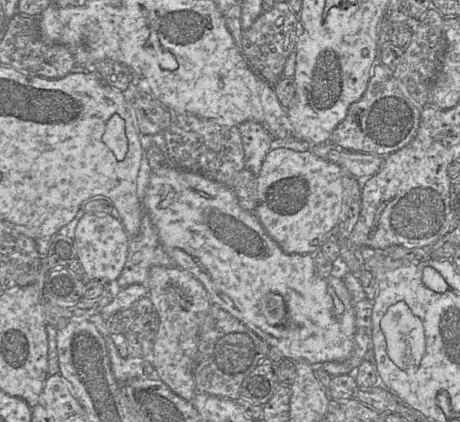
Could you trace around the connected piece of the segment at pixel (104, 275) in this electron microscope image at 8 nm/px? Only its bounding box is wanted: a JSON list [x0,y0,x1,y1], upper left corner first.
[74,213,131,283]

